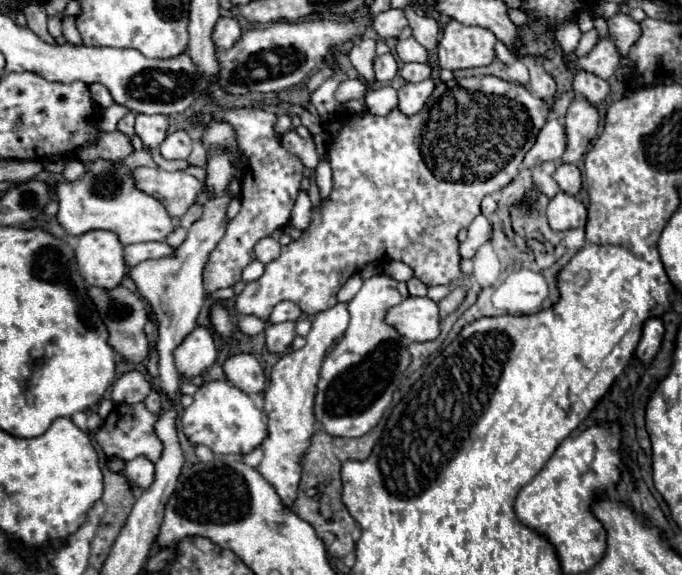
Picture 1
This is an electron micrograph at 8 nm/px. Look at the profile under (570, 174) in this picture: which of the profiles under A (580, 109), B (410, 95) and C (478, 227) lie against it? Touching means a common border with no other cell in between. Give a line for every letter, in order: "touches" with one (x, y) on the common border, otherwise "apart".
A: touches (569, 163)
B: apart
C: apart

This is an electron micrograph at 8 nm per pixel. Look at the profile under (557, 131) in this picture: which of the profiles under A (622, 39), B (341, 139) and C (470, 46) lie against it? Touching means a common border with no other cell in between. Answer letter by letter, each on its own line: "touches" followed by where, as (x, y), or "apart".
A: apart
B: touches (534, 141)
C: apart

